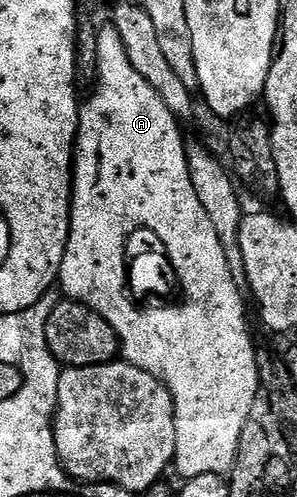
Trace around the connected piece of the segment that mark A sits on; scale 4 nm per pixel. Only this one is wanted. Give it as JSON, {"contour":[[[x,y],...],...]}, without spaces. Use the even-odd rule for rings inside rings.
{"contour":[[[113,24],[99,26],[97,36],[97,68],[99,81],[95,89],[90,91],[88,102],[79,107],[79,132],[73,155],[73,185],[71,187],[71,227],[69,240],[65,248],[65,260],[61,260],[58,285],[68,299],[82,302],[93,312],[97,312],[115,330],[119,338],[122,361],[130,366],[141,368],[158,380],[171,394],[175,405],[175,427],[177,428],[177,444],[175,445],[175,461],[173,470],[186,480],[205,476],[206,474],[230,475],[237,444],[241,440],[241,432],[252,417],[251,409],[261,395],[259,385],[259,365],[255,359],[257,347],[251,339],[251,330],[247,327],[247,310],[243,307],[243,294],[240,283],[233,280],[233,272],[229,272],[229,260],[225,260],[225,248],[221,248],[221,240],[217,236],[217,228],[213,228],[213,220],[209,220],[209,212],[197,200],[197,188],[193,188],[193,180],[187,163],[187,142],[179,131],[180,119],[175,117],[169,108],[165,108],[165,100],[157,96],[157,92],[133,68],[129,60],[129,52],[125,52],[125,44],[121,44],[121,36]]]}

